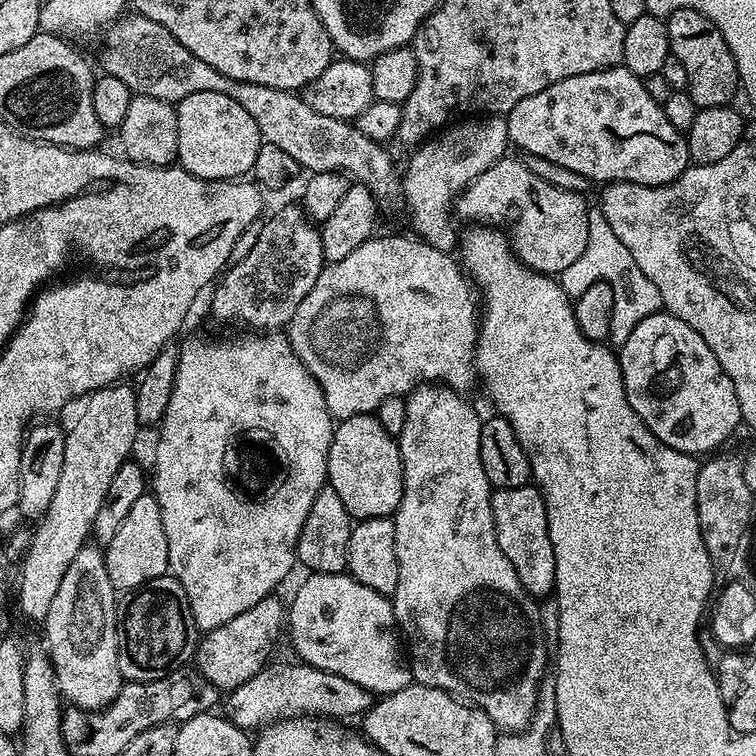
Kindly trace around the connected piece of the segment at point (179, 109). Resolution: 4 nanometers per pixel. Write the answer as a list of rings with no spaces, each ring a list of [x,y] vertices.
[[[199,92],[182,98],[175,109],[179,167],[203,180],[235,180],[255,169],[262,137],[254,118],[234,98],[221,92]]]

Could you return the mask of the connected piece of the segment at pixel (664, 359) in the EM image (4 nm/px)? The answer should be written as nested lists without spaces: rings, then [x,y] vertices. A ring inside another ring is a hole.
[[[663,310],[650,314],[631,331],[624,344],[619,345],[618,355],[626,396],[630,406],[634,406],[634,414],[638,414],[638,418],[642,418],[642,422],[646,422],[650,431],[666,442],[666,446],[695,457],[699,457],[700,452],[712,454],[736,427],[741,427],[740,403],[734,382],[730,382],[718,358],[714,358],[714,350],[710,350],[702,337],[682,322],[682,318]]]

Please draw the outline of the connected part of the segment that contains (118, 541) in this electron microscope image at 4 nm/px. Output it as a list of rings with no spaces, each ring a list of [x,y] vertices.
[[[145,494],[134,502],[130,514],[126,514],[118,534],[110,538],[103,554],[106,574],[110,574],[110,582],[120,594],[130,593],[168,572],[166,530],[162,530],[162,510],[155,495]]]

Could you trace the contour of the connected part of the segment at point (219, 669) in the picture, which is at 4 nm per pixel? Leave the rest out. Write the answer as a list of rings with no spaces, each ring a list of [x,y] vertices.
[[[273,594],[262,598],[262,602],[250,606],[238,618],[230,618],[230,622],[203,633],[196,645],[194,666],[216,688],[231,690],[242,686],[242,682],[254,678],[269,663],[268,655],[280,636],[280,627],[283,629],[286,624],[286,604],[278,597]]]

